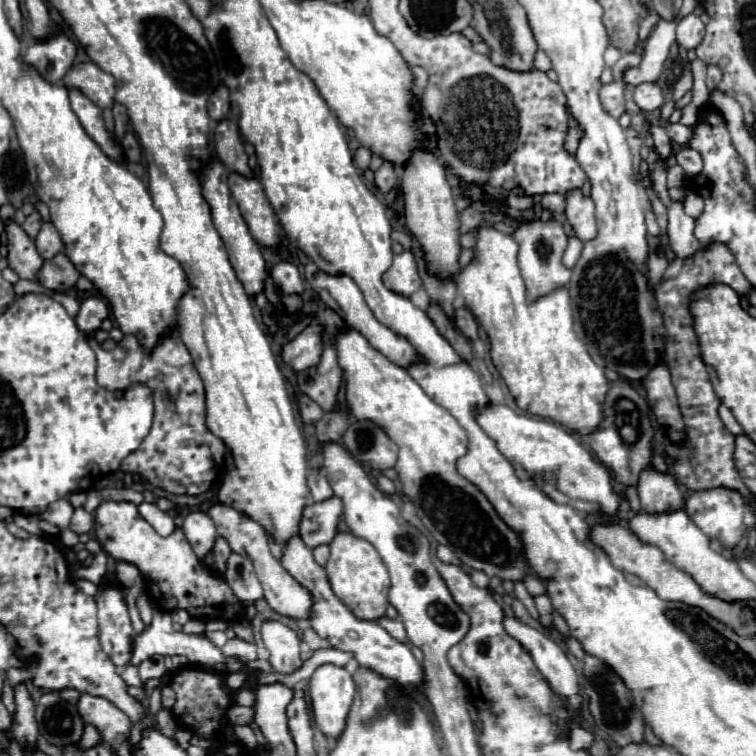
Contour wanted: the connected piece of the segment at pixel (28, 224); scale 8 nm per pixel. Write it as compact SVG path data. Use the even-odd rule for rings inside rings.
M33 212L31 216L27 216L27 220L25 220L25 224L23 224L23 230L25 230L31 238L35 238L35 236L39 234L39 228L41 228L41 216L39 216L39 212Z

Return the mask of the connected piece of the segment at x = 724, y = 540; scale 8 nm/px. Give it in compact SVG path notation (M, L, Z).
M711 488L693 492L685 500L685 512L709 536L729 550L739 544L745 534L743 524L745 502L739 492L727 488Z

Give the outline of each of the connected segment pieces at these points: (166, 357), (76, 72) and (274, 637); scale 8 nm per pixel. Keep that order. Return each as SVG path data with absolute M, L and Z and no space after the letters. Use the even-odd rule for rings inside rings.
M169 334L159 338L159 342L155 344L155 348L151 352L145 352L143 344L135 338L135 336L125 336L115 350L103 350L99 344L93 346L93 350L97 352L97 382L105 388L105 390L113 390L113 388L127 388L133 380L139 380L143 384L147 384L153 390L155 396L155 418L153 418L153 426L149 436L143 440L143 444L123 460L121 470L123 472L137 472L143 478L147 478L151 484L155 484L157 488L169 492L169 494L203 494L207 492L217 480L219 470L223 468L223 460L225 460L225 444L221 438L217 438L215 434L209 432L207 424L205 424L205 390L203 390L203 382L193 366L193 360L189 356L189 350L185 348L185 344L181 342L181 338L177 334Z
M79 62L69 68L65 74L67 88L77 88L81 90L93 104L97 104L101 110L113 106L113 96L115 96L115 82L113 76L103 72L97 64L93 62Z
M265 622L261 628L265 648L271 652L271 666L279 674L291 674L301 668L299 636L281 622Z

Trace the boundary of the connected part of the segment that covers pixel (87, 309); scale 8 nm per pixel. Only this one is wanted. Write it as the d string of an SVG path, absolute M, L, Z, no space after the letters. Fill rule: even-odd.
M91 296L91 298L81 302L81 310L79 310L75 322L79 324L79 328L83 328L85 334L89 334L89 332L99 330L101 322L107 316L109 316L109 306L105 304L105 300L97 298L97 296Z

